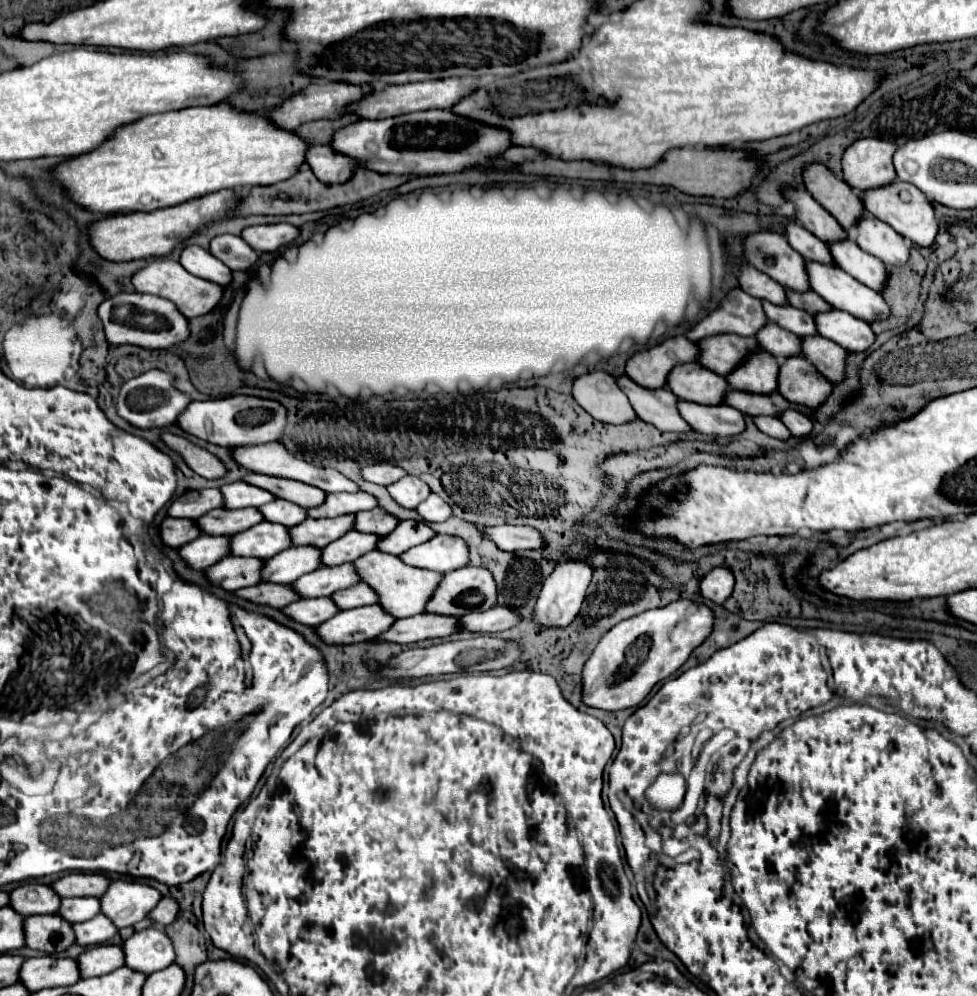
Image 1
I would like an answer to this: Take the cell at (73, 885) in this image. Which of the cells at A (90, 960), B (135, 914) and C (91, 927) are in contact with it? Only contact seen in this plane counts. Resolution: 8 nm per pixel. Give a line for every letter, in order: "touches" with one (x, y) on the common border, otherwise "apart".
A: apart
B: touches (104, 891)
C: apart

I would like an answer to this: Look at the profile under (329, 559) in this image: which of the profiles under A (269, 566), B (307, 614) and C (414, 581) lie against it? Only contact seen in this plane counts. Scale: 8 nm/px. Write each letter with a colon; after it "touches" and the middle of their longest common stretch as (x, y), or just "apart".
A: touches (318, 557)
B: apart
C: touches (363, 554)

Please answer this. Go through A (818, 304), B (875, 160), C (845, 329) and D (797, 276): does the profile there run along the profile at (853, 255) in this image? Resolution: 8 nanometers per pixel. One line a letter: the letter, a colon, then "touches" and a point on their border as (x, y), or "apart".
A: apart
B: apart
C: apart
D: apart

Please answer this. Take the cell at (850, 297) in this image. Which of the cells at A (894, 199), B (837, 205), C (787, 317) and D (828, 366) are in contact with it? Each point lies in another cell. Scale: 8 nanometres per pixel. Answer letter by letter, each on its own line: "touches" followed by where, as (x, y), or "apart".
A: apart
B: apart
C: apart
D: apart

